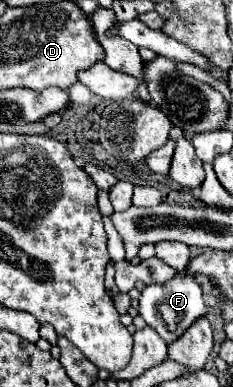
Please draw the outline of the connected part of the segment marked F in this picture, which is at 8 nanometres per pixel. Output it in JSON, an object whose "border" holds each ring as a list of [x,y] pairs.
{"border":[[[178,272],[172,280],[166,284],[150,284],[140,294],[140,316],[146,320],[148,326],[152,326],[162,340],[172,344],[184,330],[202,314],[206,314],[206,306],[202,300],[202,288],[194,280],[194,276],[186,276],[186,272]]]}

